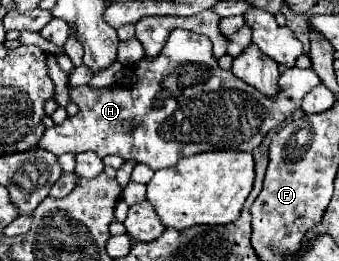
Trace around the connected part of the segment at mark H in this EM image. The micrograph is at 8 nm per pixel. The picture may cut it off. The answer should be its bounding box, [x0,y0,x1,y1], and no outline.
[40,29,320,169]

